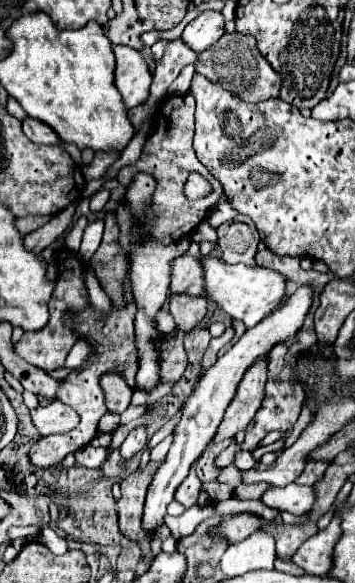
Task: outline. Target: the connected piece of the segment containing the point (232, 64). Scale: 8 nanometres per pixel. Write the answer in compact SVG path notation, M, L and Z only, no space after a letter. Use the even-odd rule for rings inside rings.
M223 34L209 50L199 54L195 62L195 72L215 84L221 84L225 90L231 90L231 94L237 94L245 102L263 102L269 98L279 98L281 78L261 56L255 38L249 34Z

